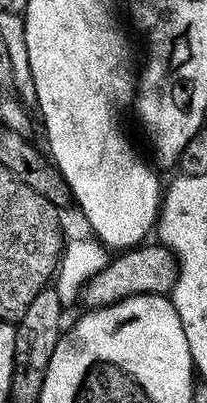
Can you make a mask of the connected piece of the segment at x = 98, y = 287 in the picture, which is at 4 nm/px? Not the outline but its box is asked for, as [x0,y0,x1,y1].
[80,243,178,308]

